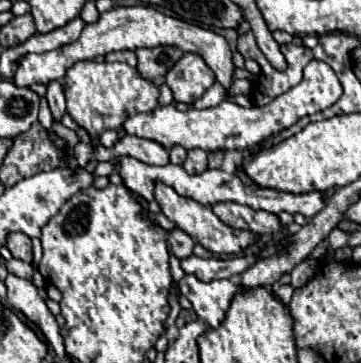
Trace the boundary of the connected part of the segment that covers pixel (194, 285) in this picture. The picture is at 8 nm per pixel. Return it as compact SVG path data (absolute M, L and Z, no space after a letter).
M186 274L180 282L180 290L192 302L198 318L208 326L218 328L226 318L232 298L240 292L240 286L236 286L232 280L212 280L206 284L196 276Z

